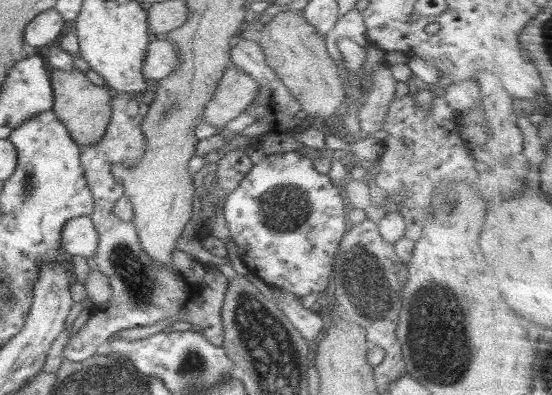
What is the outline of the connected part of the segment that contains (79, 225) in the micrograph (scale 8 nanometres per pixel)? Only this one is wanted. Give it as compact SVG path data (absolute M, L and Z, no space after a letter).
M91 216L72 218L62 226L61 247L69 255L90 259L98 247L98 236Z

